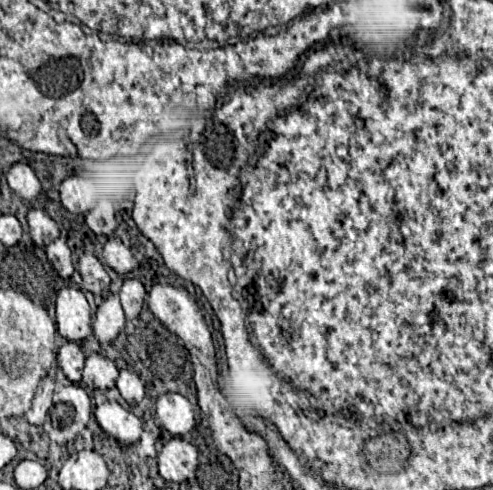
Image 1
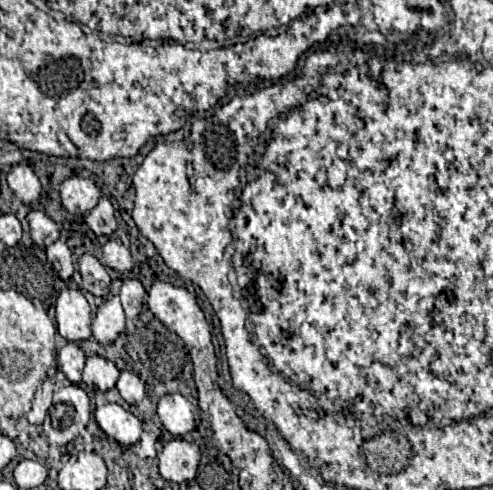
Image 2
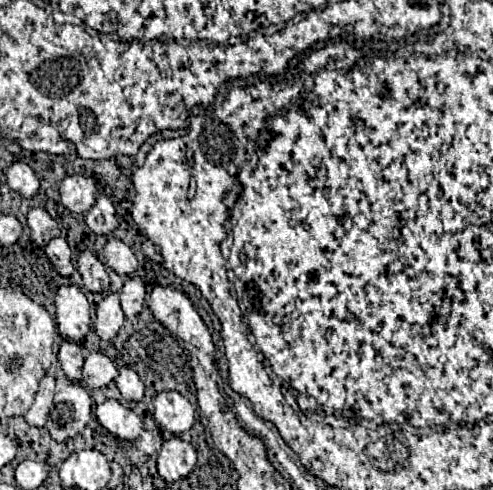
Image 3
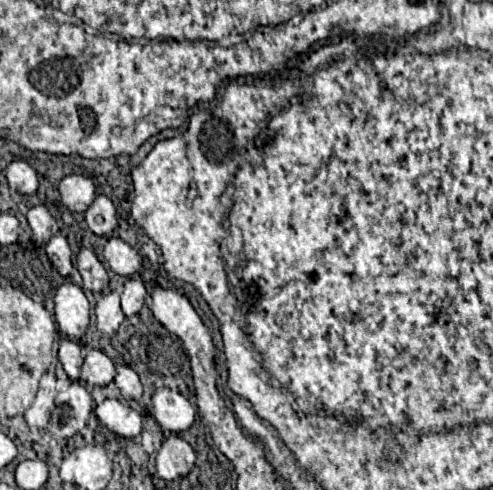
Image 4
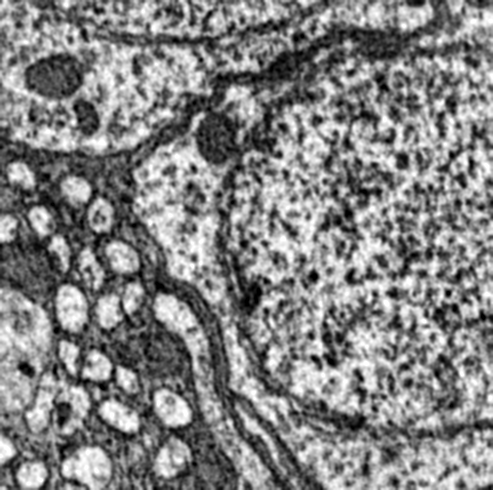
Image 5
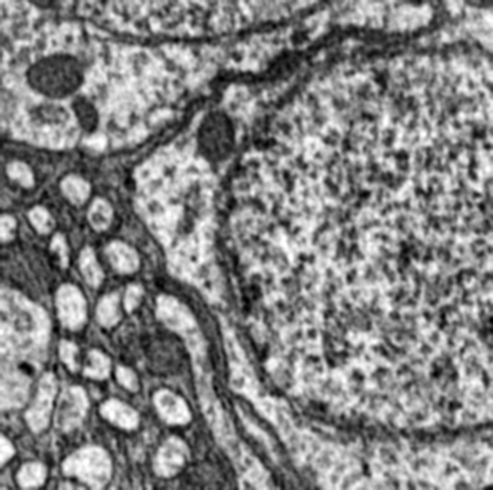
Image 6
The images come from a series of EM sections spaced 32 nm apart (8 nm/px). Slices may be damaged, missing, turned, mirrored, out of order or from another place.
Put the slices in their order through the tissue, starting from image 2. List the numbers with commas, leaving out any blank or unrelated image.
2, 1, 3, 4, 5, 6

